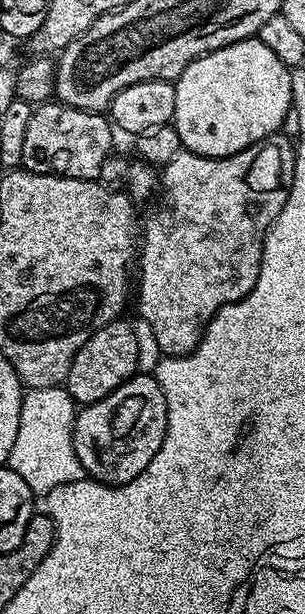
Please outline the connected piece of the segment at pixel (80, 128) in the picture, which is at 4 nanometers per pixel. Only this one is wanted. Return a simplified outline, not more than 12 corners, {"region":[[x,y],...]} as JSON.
{"region":[[42,103],[20,168],[97,181],[115,129],[101,113]]}

